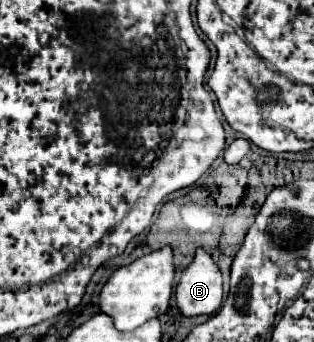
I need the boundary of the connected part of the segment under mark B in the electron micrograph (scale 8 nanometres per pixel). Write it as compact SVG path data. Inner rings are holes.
M197 249L195 259L185 267L177 287L175 303L181 315L213 315L221 307L223 281L217 263L203 249Z

